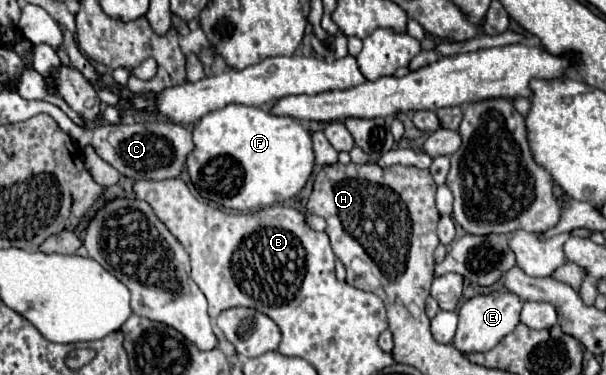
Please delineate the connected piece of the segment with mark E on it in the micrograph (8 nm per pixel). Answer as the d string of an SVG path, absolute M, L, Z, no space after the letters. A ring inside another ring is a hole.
M499 290L493 294L479 294L467 300L459 312L457 312L457 332L453 338L453 346L461 354L471 354L471 352L487 352L493 346L497 346L513 328L519 324L519 314L523 308L523 300L519 300L515 294L507 290Z

